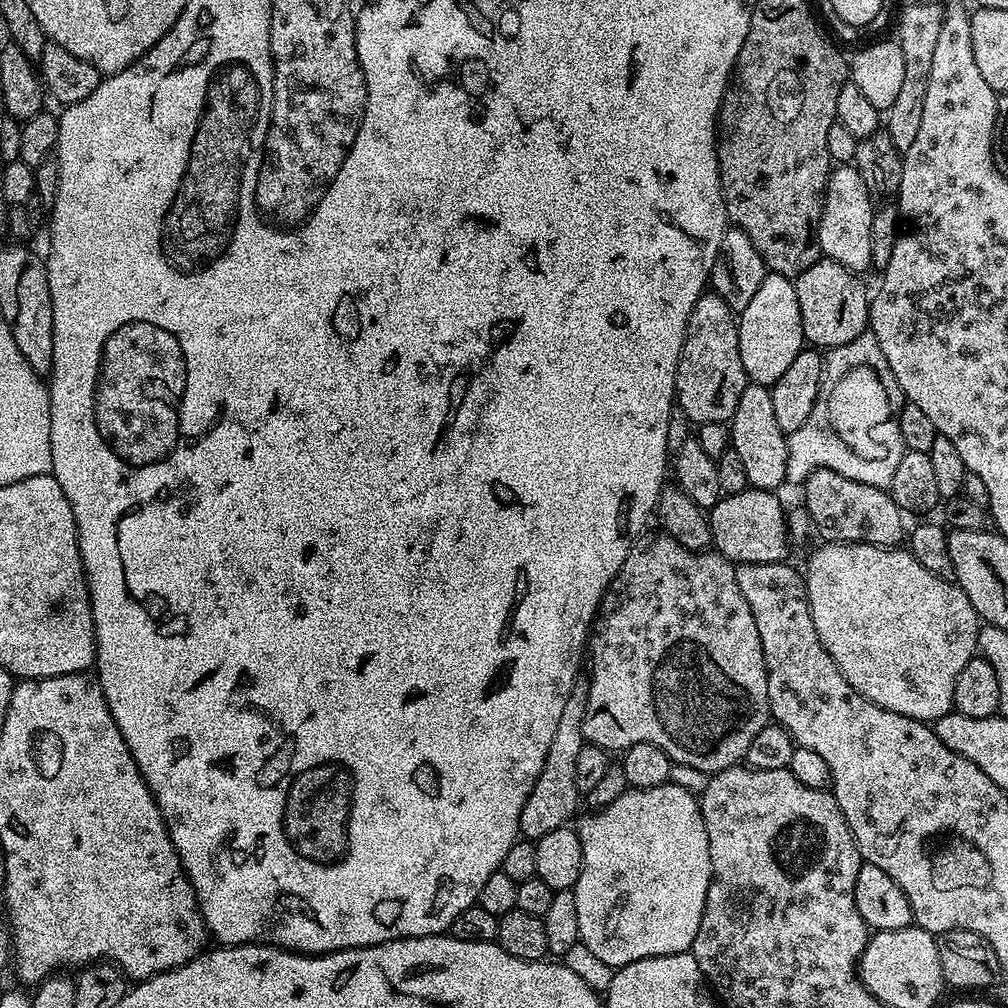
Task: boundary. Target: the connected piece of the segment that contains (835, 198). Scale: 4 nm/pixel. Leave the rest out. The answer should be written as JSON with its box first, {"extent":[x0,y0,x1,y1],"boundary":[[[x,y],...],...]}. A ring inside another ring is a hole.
{"extent":[816,166,874,274],"boundary":[[[836,166],[824,191],[824,209],[816,227],[816,243],[827,259],[846,266],[850,271],[864,274],[872,268],[870,222],[874,215],[874,196],[868,191],[859,170],[854,166]]]}

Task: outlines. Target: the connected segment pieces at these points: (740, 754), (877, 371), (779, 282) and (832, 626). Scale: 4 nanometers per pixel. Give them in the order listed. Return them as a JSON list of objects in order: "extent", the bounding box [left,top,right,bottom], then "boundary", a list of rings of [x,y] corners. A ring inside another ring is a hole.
[{"extent":[582,535,770,774],"boundary":[[[641,535],[633,544],[626,554],[626,562],[622,562],[618,574],[605,590],[604,597],[600,599],[600,610],[596,613],[594,627],[590,632],[592,673],[589,674],[588,680],[586,679],[588,701],[582,722],[585,741],[609,754],[623,753],[624,749],[638,742],[650,742],[661,748],[672,759],[673,765],[685,764],[696,772],[704,772],[703,774],[737,767],[745,759],[747,750],[759,731],[770,723],[770,713],[768,671],[764,661],[762,638],[758,638],[758,626],[754,622],[754,614],[750,614],[750,602],[746,602],[746,598],[742,598],[742,590],[738,590],[736,565],[715,550],[691,552],[670,535],[648,535]]]},{"extent":[789,332,903,469],"boundary":[[[867,332],[846,346],[831,349],[825,357],[824,379],[814,410],[811,411],[809,418],[806,418],[806,423],[800,430],[789,433],[794,440],[796,436],[808,436],[808,456],[812,456],[812,467],[815,469],[828,468],[828,460],[832,460],[832,456],[840,460],[840,428],[832,424],[832,412],[828,412],[828,408],[832,408],[832,396],[836,396],[836,388],[840,388],[840,384],[844,384],[844,380],[848,380],[852,372],[868,372],[868,376],[872,376],[872,380],[880,384],[880,392],[885,392],[884,408],[888,408],[888,422],[897,421],[897,415],[903,407],[903,392],[897,380],[893,378],[885,355],[882,354],[881,347],[878,346],[876,337],[872,333]],[[832,448],[836,448],[836,452],[832,452]]]},{"extent":[738,272,805,386],"boundary":[[[768,272],[754,298],[750,298],[750,302],[746,302],[746,306],[738,312],[738,350],[749,381],[769,386],[776,384],[778,378],[786,374],[790,362],[794,362],[805,348],[796,285],[787,276]]]},{"extent":[803,542,982,722],"boundary":[[[824,542],[821,548],[808,560],[808,572],[803,573],[804,585],[808,591],[808,605],[810,614],[814,618],[814,630],[818,630],[818,638],[822,646],[834,658],[838,670],[850,682],[850,686],[862,698],[874,702],[879,708],[890,710],[894,714],[902,714],[906,718],[914,718],[925,722],[935,722],[946,713],[953,711],[954,682],[958,682],[958,674],[962,674],[962,666],[970,662],[977,655],[976,635],[982,629],[982,621],[977,616],[974,606],[970,606],[970,598],[961,590],[960,585],[951,581],[938,578],[938,574],[930,574],[918,558],[914,558],[911,552],[903,547],[879,548],[876,544],[841,544],[839,542]]]}]

